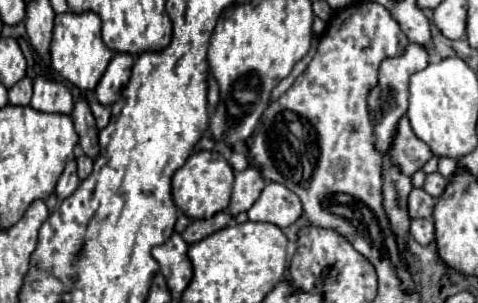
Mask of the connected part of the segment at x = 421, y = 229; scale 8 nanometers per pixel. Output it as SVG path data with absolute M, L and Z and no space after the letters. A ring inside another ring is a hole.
M415 218L411 220L411 236L419 242L419 244L429 244L435 234L433 234L433 222L431 220L421 220L421 218Z

